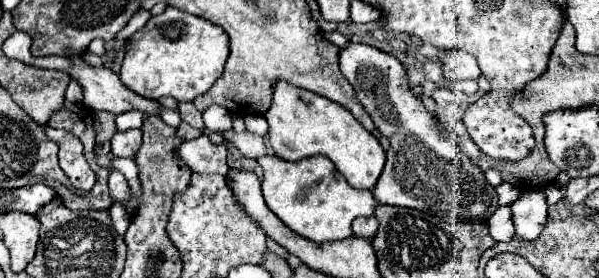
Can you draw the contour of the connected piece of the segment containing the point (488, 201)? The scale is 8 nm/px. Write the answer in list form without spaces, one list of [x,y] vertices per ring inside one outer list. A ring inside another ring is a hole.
[[[349,43],[341,51],[341,73],[355,89],[359,103],[373,119],[377,131],[391,143],[385,169],[373,189],[379,203],[405,203],[409,209],[427,211],[447,223],[485,223],[495,213],[495,187],[491,187],[483,171],[463,155],[461,147],[447,137],[443,123],[411,93],[407,73],[397,57],[371,45]]]

